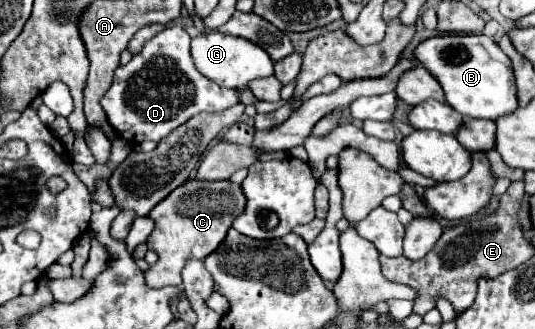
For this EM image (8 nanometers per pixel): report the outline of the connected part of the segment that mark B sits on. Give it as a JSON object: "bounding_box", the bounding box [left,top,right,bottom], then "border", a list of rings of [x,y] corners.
{"bounding_box":[414,34,518,120],"border":[[[446,34],[424,40],[414,50],[416,60],[428,68],[444,88],[446,102],[466,118],[496,120],[518,108],[516,82],[510,58],[484,34]]]}

